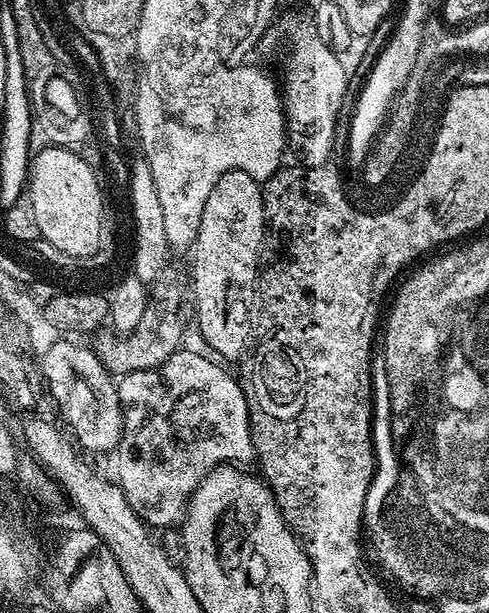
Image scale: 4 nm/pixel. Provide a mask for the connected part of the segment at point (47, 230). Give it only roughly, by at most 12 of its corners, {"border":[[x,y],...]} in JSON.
{"border":[[69,146],[32,157],[33,207],[54,253],[96,249],[95,168]]}

